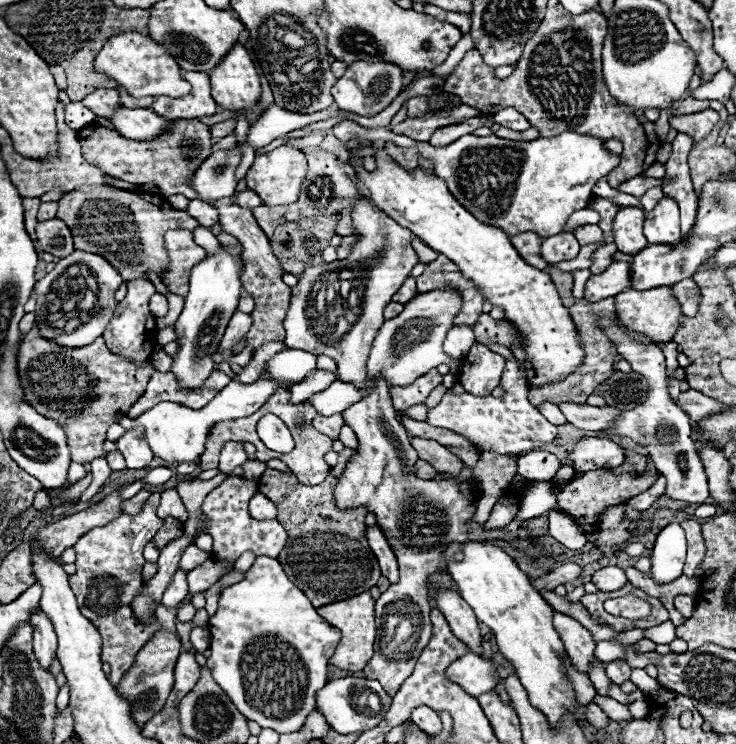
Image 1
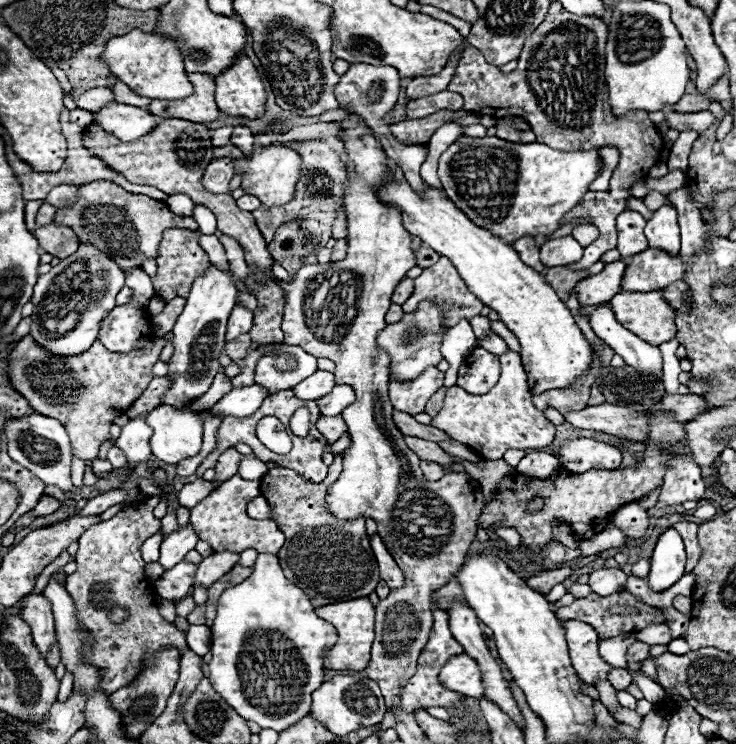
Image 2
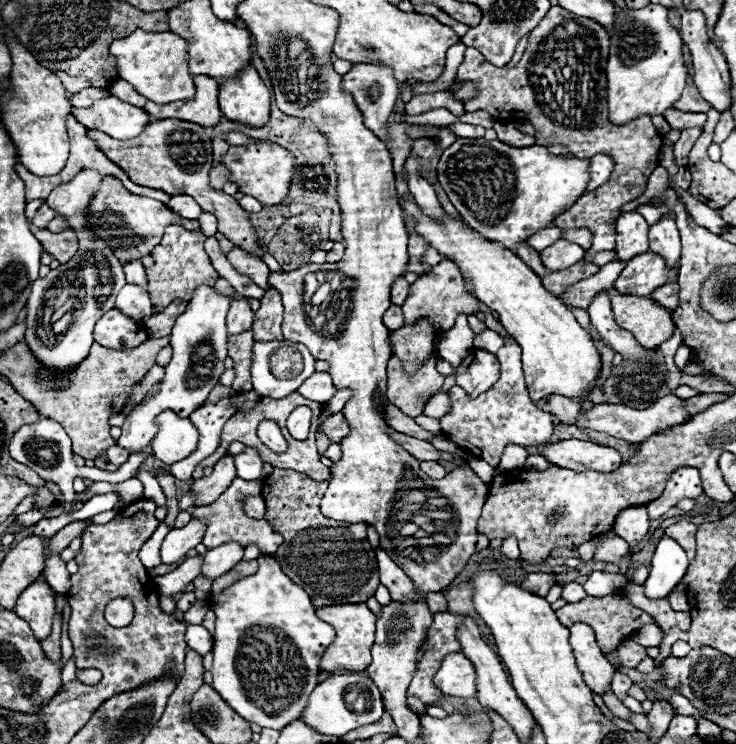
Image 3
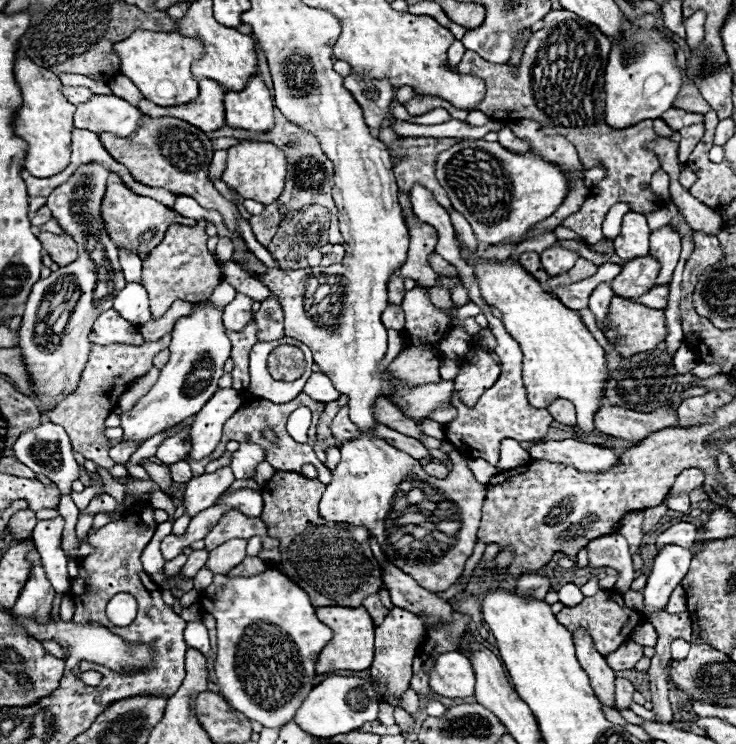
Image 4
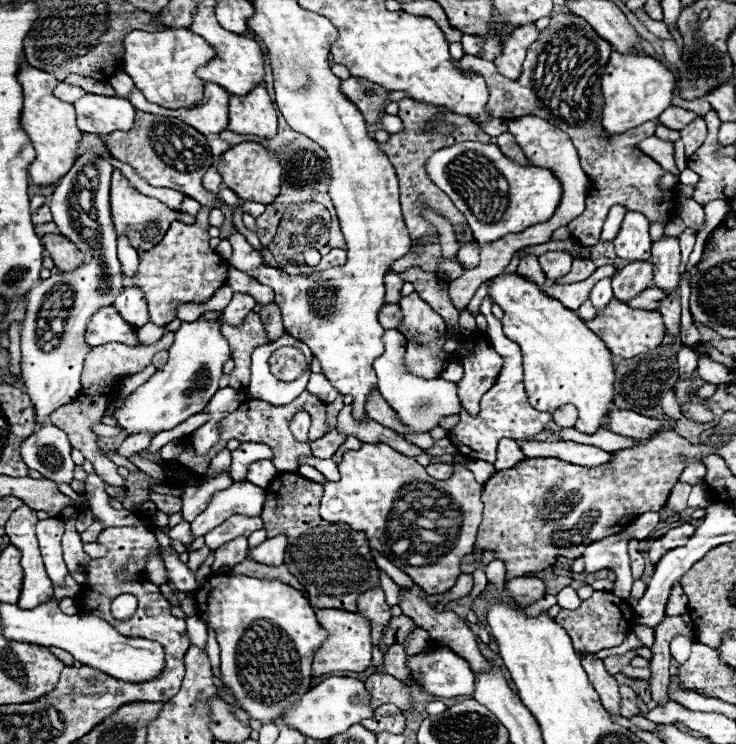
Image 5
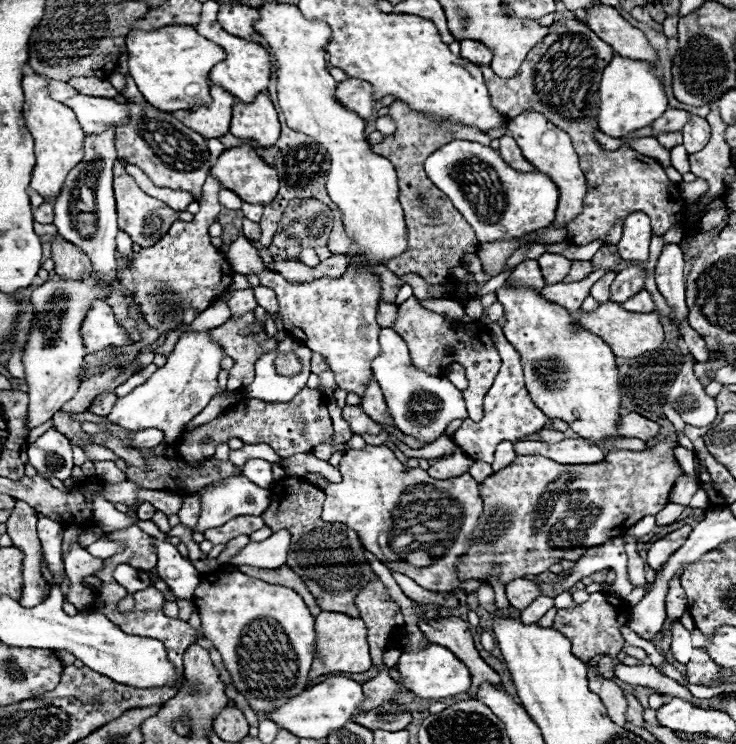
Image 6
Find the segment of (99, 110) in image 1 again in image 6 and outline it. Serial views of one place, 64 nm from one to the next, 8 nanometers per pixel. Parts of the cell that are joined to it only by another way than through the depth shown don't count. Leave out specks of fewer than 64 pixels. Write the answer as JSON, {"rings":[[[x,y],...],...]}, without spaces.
{"rings":[[[50,80],[50,96],[64,102],[72,96],[76,96],[76,88],[72,88],[68,82],[60,82],[60,80]]]}

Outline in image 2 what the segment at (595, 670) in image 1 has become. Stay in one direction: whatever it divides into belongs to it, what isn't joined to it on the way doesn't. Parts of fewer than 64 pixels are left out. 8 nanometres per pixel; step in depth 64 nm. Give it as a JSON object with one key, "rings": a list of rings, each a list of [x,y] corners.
{"rings":[[[600,680],[596,684],[596,690],[600,694],[600,702],[606,706],[606,708],[612,708],[612,706],[618,706],[618,700],[616,700],[616,690],[610,686],[608,680]]]}

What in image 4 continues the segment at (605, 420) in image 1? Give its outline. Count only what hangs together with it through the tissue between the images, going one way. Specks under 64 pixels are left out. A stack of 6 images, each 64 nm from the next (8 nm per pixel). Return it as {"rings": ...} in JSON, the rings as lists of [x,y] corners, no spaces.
{"rings":[[[664,402],[654,412],[636,412],[622,406],[600,406],[594,414],[594,428],[614,438],[638,444],[656,430],[676,426],[676,408],[678,406],[674,402]]]}

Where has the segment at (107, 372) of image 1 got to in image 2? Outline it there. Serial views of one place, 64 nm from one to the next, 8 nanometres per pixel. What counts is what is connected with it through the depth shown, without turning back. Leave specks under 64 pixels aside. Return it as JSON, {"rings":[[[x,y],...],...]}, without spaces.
{"rings":[[[24,336],[8,356],[8,376],[12,386],[30,402],[30,406],[48,418],[62,422],[70,436],[72,454],[82,460],[98,458],[102,442],[110,440],[112,420],[122,416],[152,380],[152,364],[158,360],[166,340],[156,338],[146,348],[130,354],[110,352],[96,340],[84,354],[56,358],[48,354],[34,338]]]}

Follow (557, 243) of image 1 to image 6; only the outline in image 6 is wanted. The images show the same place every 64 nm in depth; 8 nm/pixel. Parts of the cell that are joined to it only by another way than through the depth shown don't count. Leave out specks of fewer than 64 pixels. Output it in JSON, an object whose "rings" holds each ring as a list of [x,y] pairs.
{"rings":[[[542,254],[538,258],[538,264],[542,268],[542,274],[544,274],[544,280],[546,284],[556,284],[556,282],[562,282],[564,276],[570,272],[570,260],[562,254]]]}

